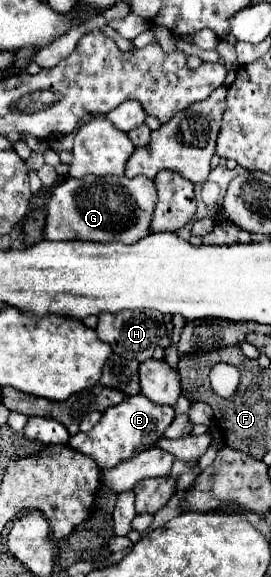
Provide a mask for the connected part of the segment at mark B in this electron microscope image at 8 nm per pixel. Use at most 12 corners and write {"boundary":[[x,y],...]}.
{"boundary":[[146,395],[104,411],[76,451],[101,469],[158,441],[176,415]]}

